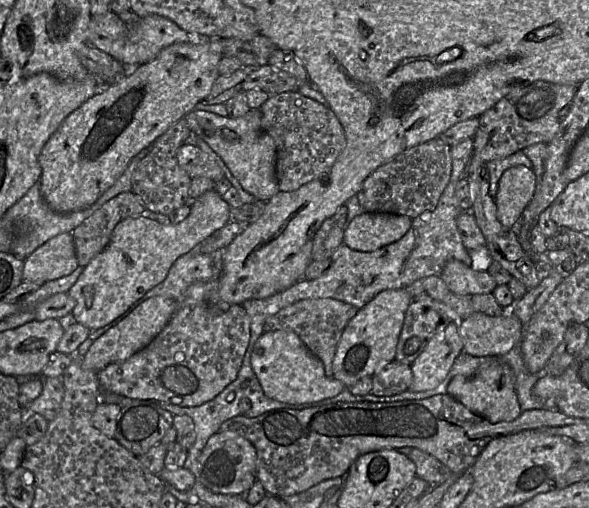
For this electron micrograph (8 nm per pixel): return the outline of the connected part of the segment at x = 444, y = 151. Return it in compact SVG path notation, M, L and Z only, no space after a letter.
M434 138L405 150L379 166L364 180L356 196L365 212L406 215L413 219L435 208L450 174L450 145Z

